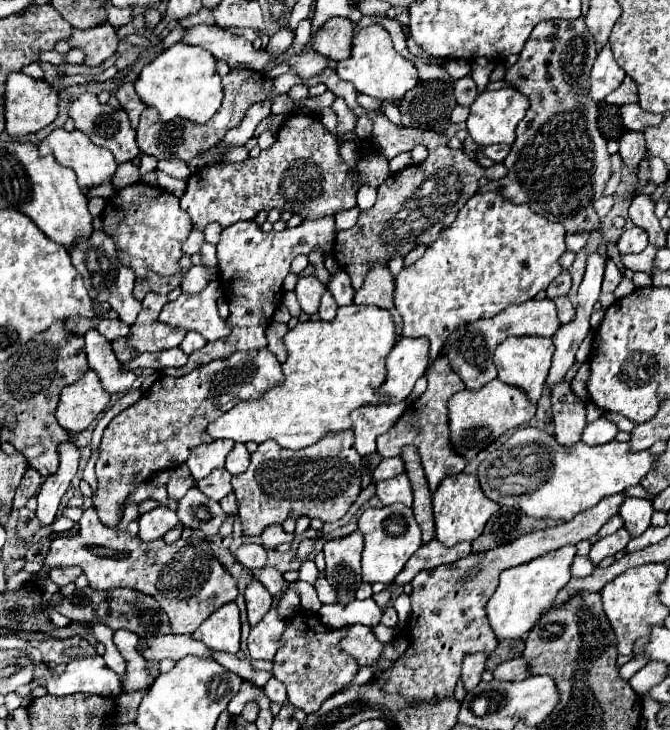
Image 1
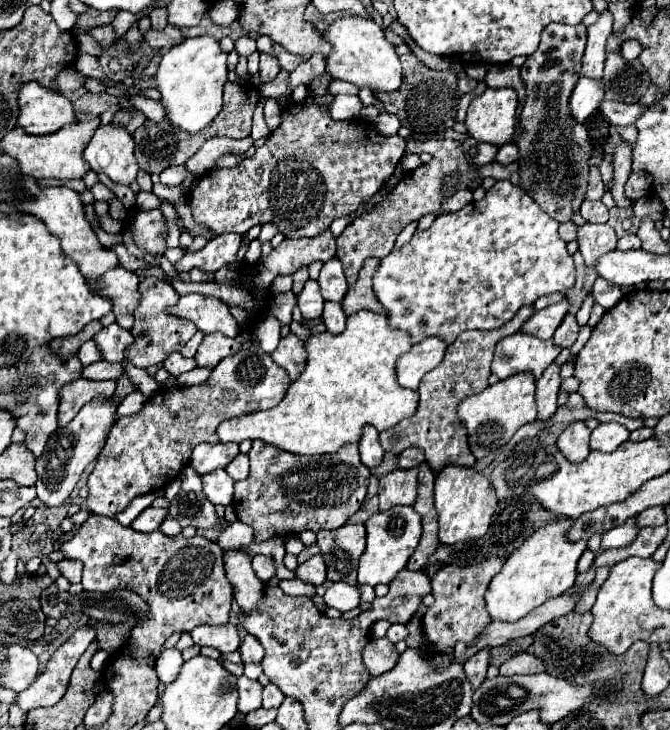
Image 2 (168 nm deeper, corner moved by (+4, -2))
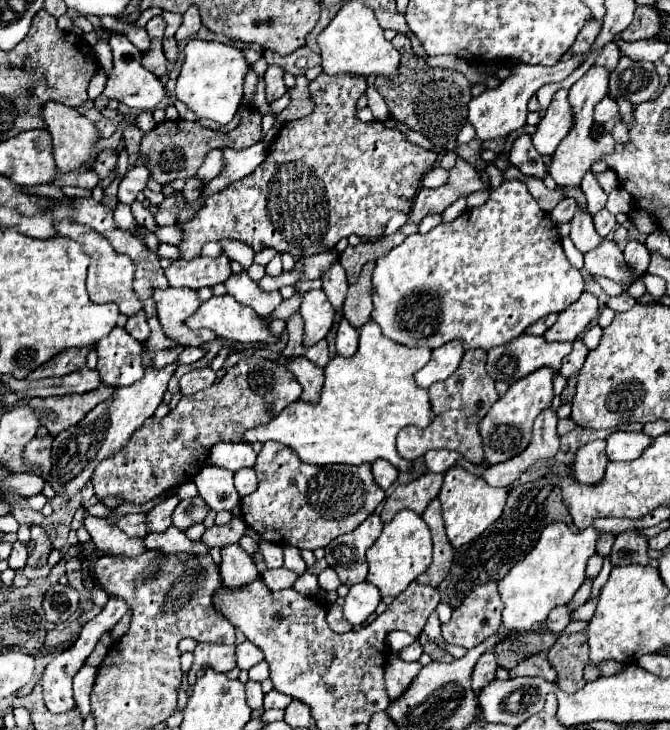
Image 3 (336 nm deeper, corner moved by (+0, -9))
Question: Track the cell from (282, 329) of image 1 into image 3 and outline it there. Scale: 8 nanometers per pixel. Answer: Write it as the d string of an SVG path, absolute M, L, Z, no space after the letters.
M292 358L286 368L296 376L296 380L302 386L302 400L316 404L320 400L320 392L324 386L324 368L316 366L308 358Z

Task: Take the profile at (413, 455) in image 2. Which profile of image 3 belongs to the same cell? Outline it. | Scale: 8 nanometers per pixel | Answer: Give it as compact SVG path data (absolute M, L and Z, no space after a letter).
M430 450L428 454L424 454L426 458L426 466L430 472L446 472L448 468L452 468L458 460L460 460L460 452L454 450Z

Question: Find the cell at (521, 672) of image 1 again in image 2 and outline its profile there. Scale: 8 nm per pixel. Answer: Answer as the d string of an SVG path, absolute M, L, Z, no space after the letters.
M520 653L500 665L500 675L504 675L504 677L532 675L532 673L542 673L542 671L544 671L542 661L536 659L532 653Z

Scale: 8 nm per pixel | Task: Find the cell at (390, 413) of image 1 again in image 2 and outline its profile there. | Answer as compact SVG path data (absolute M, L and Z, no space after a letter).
M366 425L362 429L362 437L358 445L360 445L360 459L366 467L376 467L382 461L384 449L378 443L378 431L372 425Z

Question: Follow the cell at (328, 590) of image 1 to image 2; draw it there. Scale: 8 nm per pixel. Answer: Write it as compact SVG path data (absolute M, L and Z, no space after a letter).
M332 583L330 589L326 589L324 593L324 603L328 607L334 607L342 613L358 607L360 603L360 591L358 585L348 585L348 583Z

